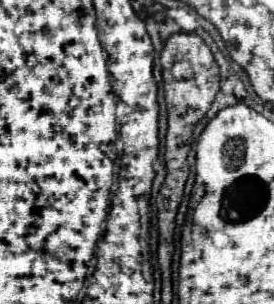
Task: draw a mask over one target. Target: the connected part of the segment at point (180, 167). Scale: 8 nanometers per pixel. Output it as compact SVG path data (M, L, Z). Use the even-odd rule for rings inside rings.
M177 32L177 34L169 36L169 40L165 42L165 48L161 52L161 66L163 66L163 88L165 88L165 100L167 100L169 130L167 130L167 136L165 136L167 178L165 178L165 182L159 190L157 200L181 200L185 180L189 176L187 154L189 154L191 142L193 142L193 138L191 138L193 128L205 116L205 112L211 108L211 102L213 102L215 94L219 92L219 66L213 58L209 46L195 32ZM179 60L189 60L193 64L195 76L191 80L175 80L171 76L171 66Z

